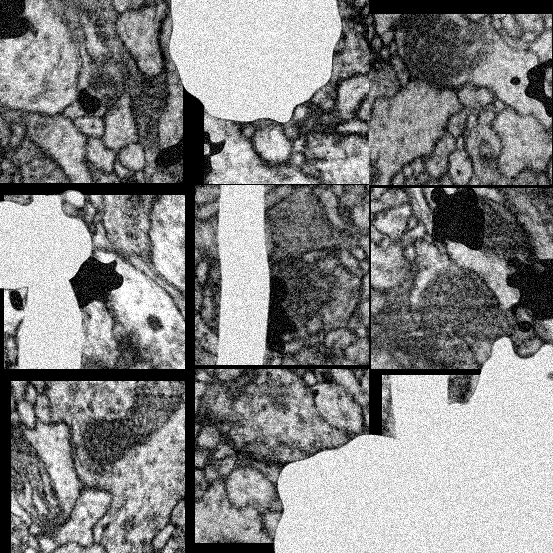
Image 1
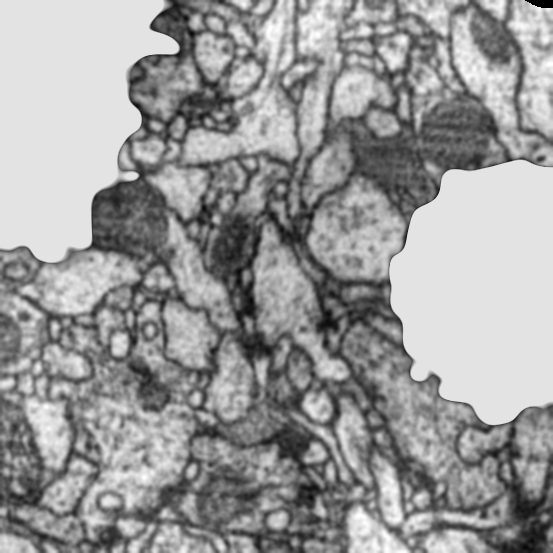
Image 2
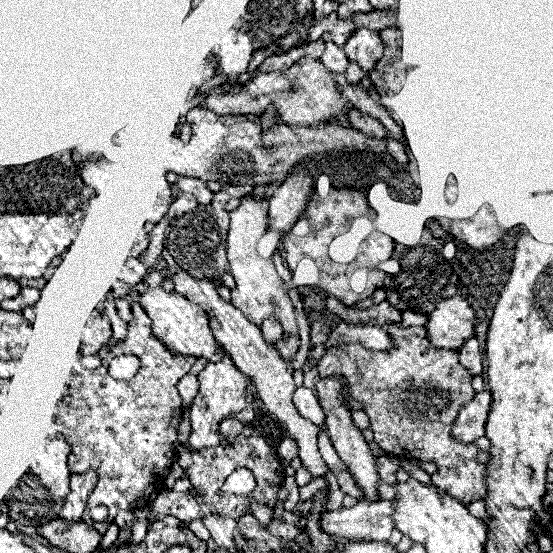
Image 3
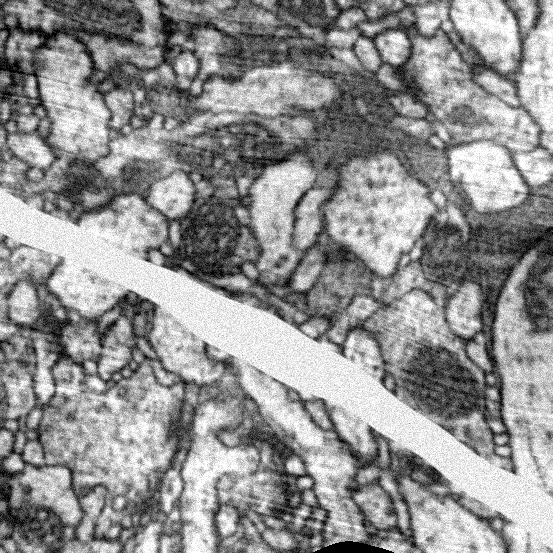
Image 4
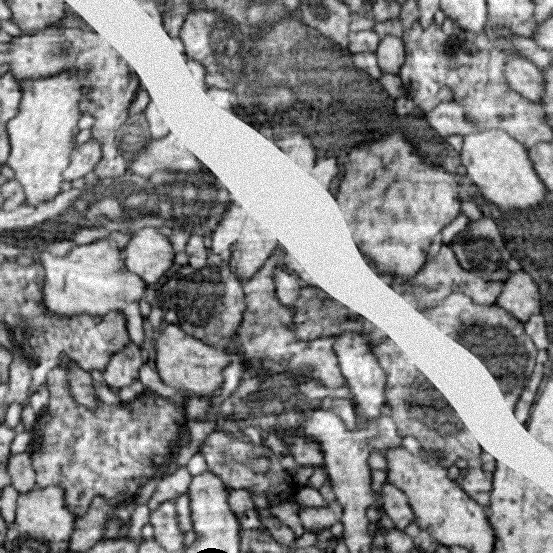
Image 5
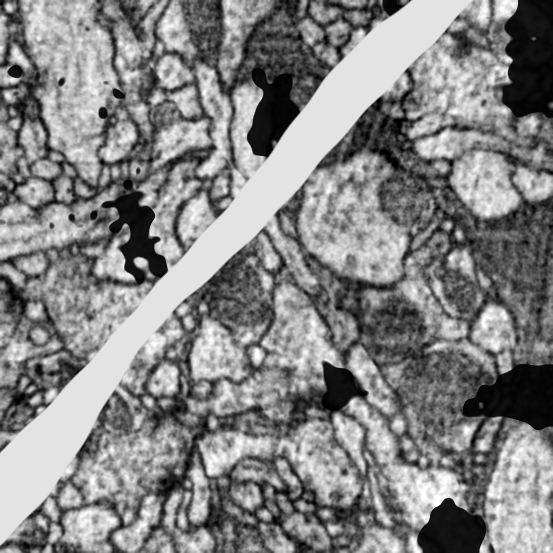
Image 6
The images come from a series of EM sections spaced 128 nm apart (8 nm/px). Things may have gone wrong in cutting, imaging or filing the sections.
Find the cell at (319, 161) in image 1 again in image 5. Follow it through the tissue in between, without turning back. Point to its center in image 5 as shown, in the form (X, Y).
(440, 506)

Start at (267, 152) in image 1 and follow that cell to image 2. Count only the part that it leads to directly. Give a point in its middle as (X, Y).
(391, 504)

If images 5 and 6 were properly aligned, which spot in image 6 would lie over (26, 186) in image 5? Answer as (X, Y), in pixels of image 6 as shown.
(74, 170)

